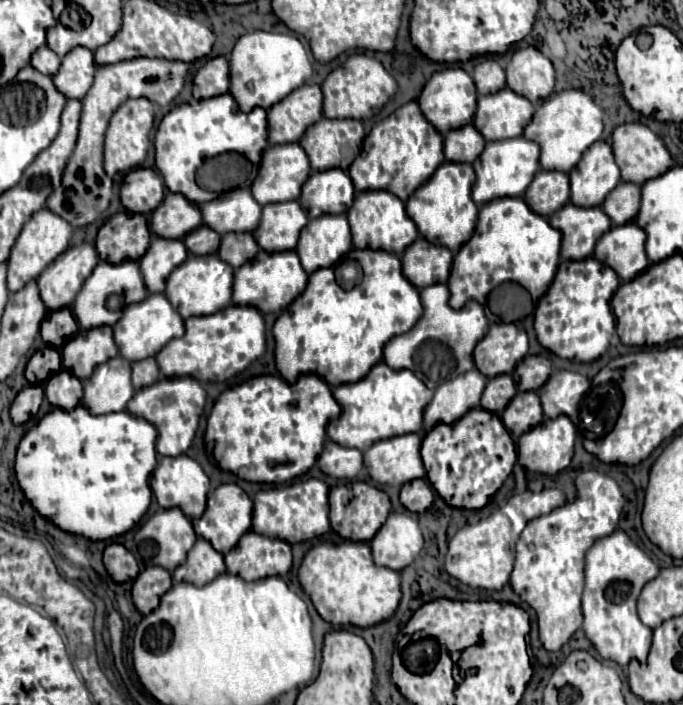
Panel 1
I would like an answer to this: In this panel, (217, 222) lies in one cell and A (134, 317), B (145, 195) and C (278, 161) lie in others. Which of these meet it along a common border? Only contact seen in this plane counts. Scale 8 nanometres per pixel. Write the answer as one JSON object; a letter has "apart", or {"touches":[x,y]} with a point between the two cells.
{"A":"apart","B":"apart","C":{"touches":[254,199]}}

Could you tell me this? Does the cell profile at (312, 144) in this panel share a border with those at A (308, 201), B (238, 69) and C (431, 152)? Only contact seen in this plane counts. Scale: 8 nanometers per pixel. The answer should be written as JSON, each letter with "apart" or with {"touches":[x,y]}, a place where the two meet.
{"A":{"touches":[331,168]},"B":"apart","C":{"touches":[359,154]}}

